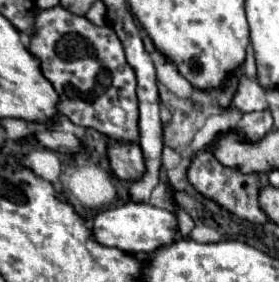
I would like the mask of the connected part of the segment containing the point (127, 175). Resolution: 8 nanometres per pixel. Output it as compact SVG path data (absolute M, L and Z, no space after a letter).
M113 142L109 146L109 160L111 168L117 178L135 182L143 176L145 172L145 162L143 162L143 152L137 144L121 144Z

